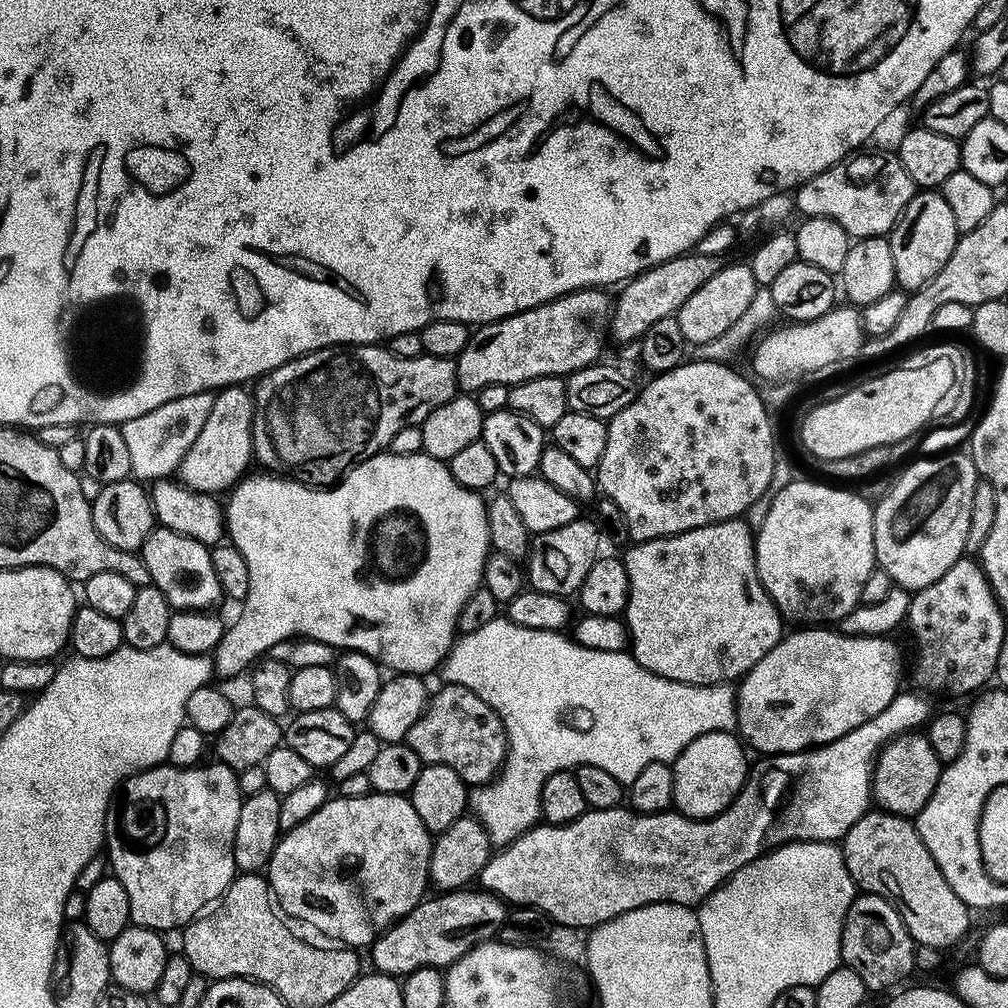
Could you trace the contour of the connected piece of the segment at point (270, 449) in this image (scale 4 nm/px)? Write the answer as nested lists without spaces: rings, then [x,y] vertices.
[[[347,347],[324,348],[321,352],[311,352],[309,356],[303,356],[302,358],[298,358],[294,362],[290,362],[289,364],[287,364],[286,366],[282,366],[278,370],[274,370],[273,372],[268,373],[267,376],[263,377],[263,379],[261,379],[259,383],[255,385],[255,388],[257,387],[256,388],[256,408],[254,404],[254,411],[251,413],[251,416],[250,416],[250,452],[251,452],[251,455],[254,457],[255,463],[257,460],[257,462],[260,463],[262,467],[264,467],[261,469],[267,470],[269,473],[272,473],[272,474],[291,474],[293,477],[299,478],[301,481],[304,481],[304,482],[316,482],[312,480],[318,479],[319,476],[326,475],[327,472],[340,472],[339,474],[347,474],[351,472],[352,469],[355,468],[357,464],[361,463],[361,461],[365,459],[364,451],[367,448],[367,444],[371,442],[371,436],[375,432],[375,427],[378,426],[378,418],[379,418],[379,414],[381,413],[382,402],[379,400],[379,390],[376,388],[375,376],[371,374],[366,374],[364,370],[358,370],[358,368],[356,368],[356,362],[352,362],[352,360],[344,364],[344,355],[347,352],[348,352]]]

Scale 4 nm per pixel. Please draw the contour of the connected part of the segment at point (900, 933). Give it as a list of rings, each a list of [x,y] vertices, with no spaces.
[[[867,894],[857,895],[855,902],[850,906],[850,914],[846,914],[846,926],[842,934],[842,964],[843,967],[854,970],[862,982],[866,982],[869,993],[884,992],[887,988],[899,989],[904,979],[911,972],[917,971],[916,967],[916,949],[918,945],[913,940],[906,922],[894,910],[892,903],[881,896],[870,896]]]

